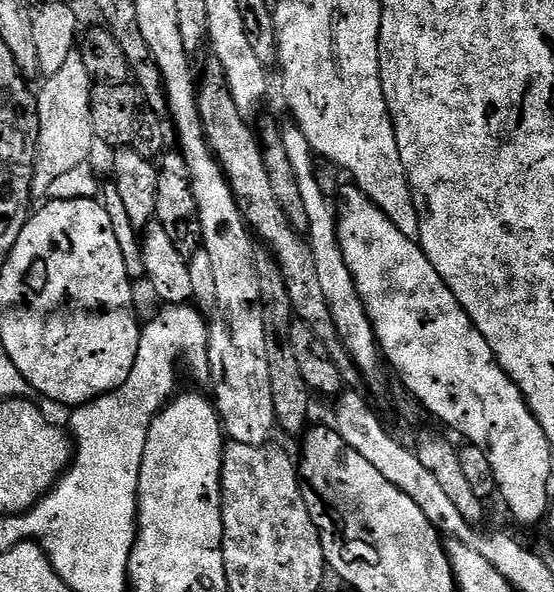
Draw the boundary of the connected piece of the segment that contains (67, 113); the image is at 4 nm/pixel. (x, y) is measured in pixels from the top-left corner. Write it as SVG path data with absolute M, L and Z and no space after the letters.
M80 52L67 55L67 63L63 63L55 75L45 77L43 83L45 86L36 90L39 139L33 164L33 195L37 199L48 198L51 183L55 183L55 179L61 178L66 171L86 164L95 146L91 127L91 95L95 82L87 67L83 67Z

